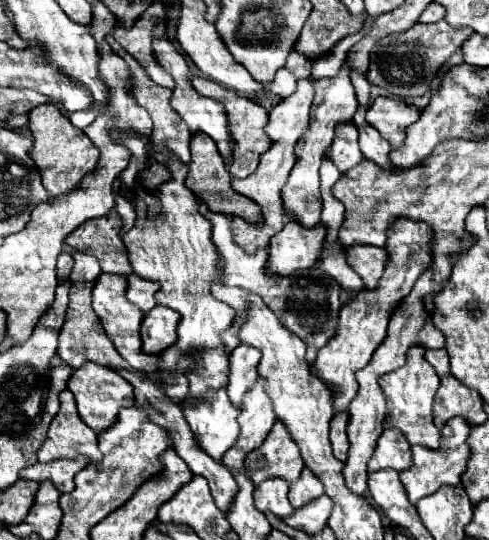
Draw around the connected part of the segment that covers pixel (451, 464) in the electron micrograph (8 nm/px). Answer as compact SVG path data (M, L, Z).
M452 417L442 429L440 449L432 451L432 449L424 449L420 445L412 445L412 467L400 471L400 481L406 489L406 495L412 505L416 505L416 501L420 501L422 497L436 493L442 485L458 485L460 483L460 475L464 473L466 461L470 457L470 451L466 445L468 435L470 435L470 425L466 423L466 419Z

